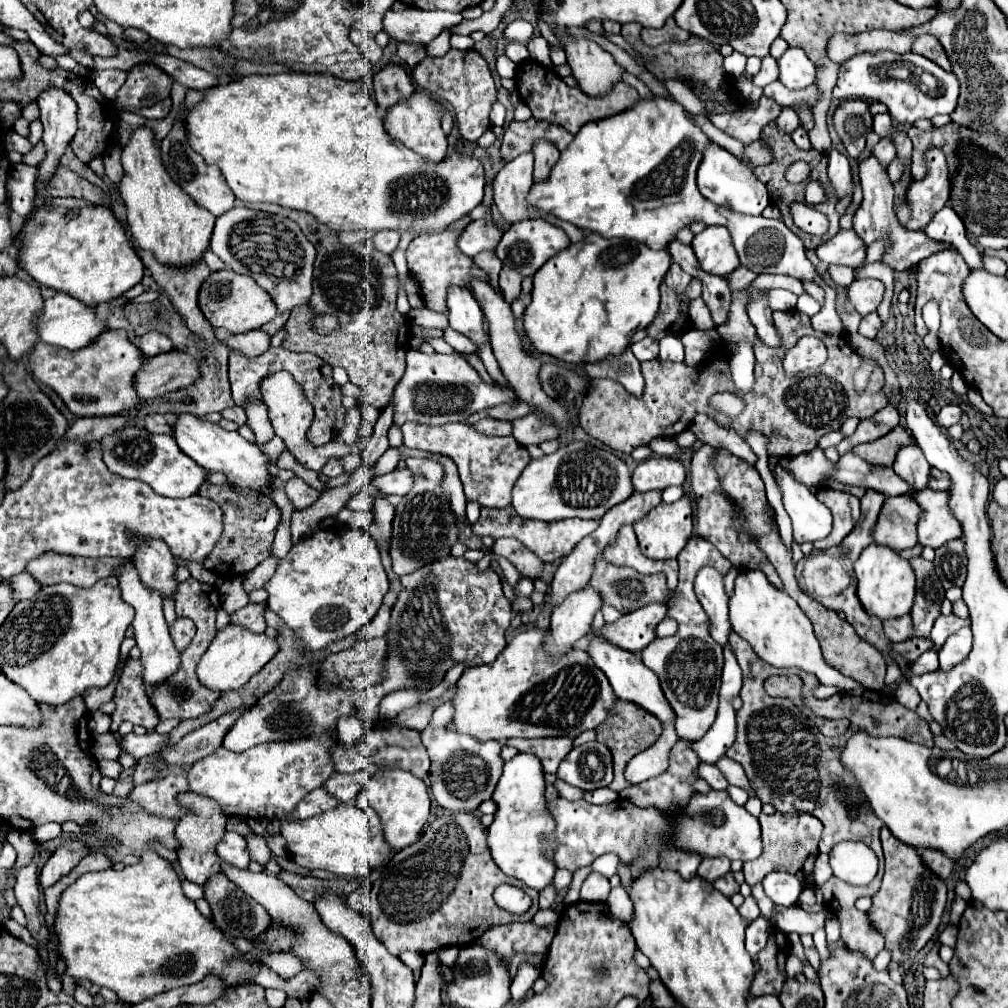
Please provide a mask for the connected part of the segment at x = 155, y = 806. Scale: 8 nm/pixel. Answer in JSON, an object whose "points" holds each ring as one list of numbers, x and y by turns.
{"points":[[167,775,165,779,133,787,129,799,139,803,149,815,173,819,179,817,179,805,175,805,175,793,179,793,179,789,187,789,187,777]]}

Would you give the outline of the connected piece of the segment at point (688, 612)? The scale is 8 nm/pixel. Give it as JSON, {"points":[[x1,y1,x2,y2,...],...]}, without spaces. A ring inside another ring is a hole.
{"points":[[691,539,685,545,685,549,679,553,677,561,679,561,679,585,667,609,667,617,675,619,679,625,677,633,665,639,653,639,641,651,641,659,651,671,657,673,661,681,661,689,677,715,677,721,675,721,677,735,685,741,699,741,717,719,719,687,721,687,721,671,723,671,723,647,715,643,709,633,709,617,705,609,699,605,699,599,695,597,693,581,695,581,695,573,703,565,717,568,725,575,731,563,717,551,717,547,713,547,705,539]]}

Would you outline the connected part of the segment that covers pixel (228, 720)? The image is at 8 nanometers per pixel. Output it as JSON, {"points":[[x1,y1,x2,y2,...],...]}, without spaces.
{"points":[[239,707,233,711,227,711,225,715,217,717,215,721,187,733,173,749,163,753,163,759,169,765,187,765,187,763,195,763,201,757,207,757,211,753,215,753,221,745,223,745,223,737,227,735,227,731,231,729,231,725,247,711,249,707]]}

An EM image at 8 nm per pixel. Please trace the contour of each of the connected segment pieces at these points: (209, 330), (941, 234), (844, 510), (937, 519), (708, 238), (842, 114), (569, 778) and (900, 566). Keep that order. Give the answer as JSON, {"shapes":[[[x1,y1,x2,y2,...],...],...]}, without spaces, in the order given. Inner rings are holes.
{"shapes":[[[130,237,129,240,132,243,134,250,137,251,137,255,141,257,141,261,145,263,145,267,151,271,151,277,155,279,155,283,159,285,159,289,161,289,163,293,169,295,169,301,173,303,175,311,183,317,185,327,187,327,189,331,193,331,195,335,203,337,205,343,215,345,219,339,217,339,217,335,215,335,211,323,203,317,203,313,201,313,201,309,199,309,199,305,197,305,197,293,199,293,199,287,201,287,201,283,205,281,205,277,211,273,209,267,207,267,203,261,199,261,199,265,195,265,195,269,187,269,187,273,175,273,175,269,163,269,163,265,159,265,159,263,155,261,155,257,151,257,151,253,143,253,143,249,134,245]],[[945,205,945,209,933,215,933,219,923,227,923,233,933,241,943,241,953,245,963,255,963,259,971,269,983,269,981,251,973,243,969,243,963,221,949,205]],[[822,487,817,490,817,499,829,507,833,513,833,531,827,535,827,539,815,541,815,549,825,550,839,545,841,541,855,527,855,521,859,519,859,499,851,493,833,491,832,488]],[[923,489,911,495,921,507,921,517,917,523,917,539,921,545,937,549,951,539,961,537,959,521,951,517,947,509,947,491]],[[711,225,693,237,691,243,697,261,705,273,727,277,739,267,739,257,725,227]],[[861,99,841,101,833,113,833,125,847,153,857,159,865,149,867,133,873,131,873,115,869,111,869,103]],[[593,741,593,743,585,743,585,745,579,745,579,747,571,749,571,753,563,759,563,763,559,767,559,779,567,781,569,785,575,785,575,787,579,787,583,791,591,791,591,789,597,789,597,787,607,787,613,781,611,767,613,767,611,751,603,743],[595,749,603,755,603,763,605,763,605,775,603,775,603,779,597,782,585,778,579,771,579,755,583,751,595,751]],[[871,543,863,549,861,557,855,561,857,573,857,597,863,609,879,619,893,619,905,615,913,607,915,599,915,573,907,559,901,559,897,551]]]}

